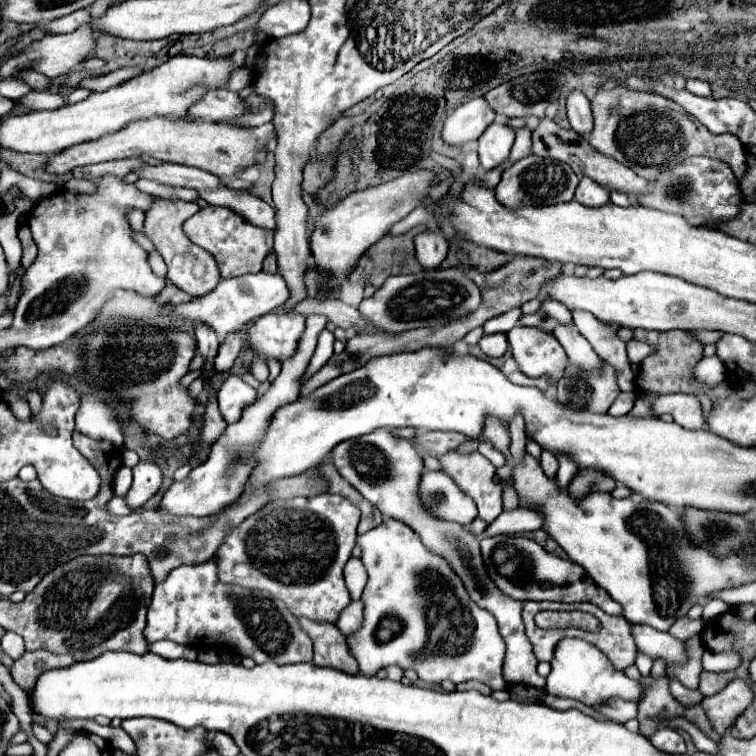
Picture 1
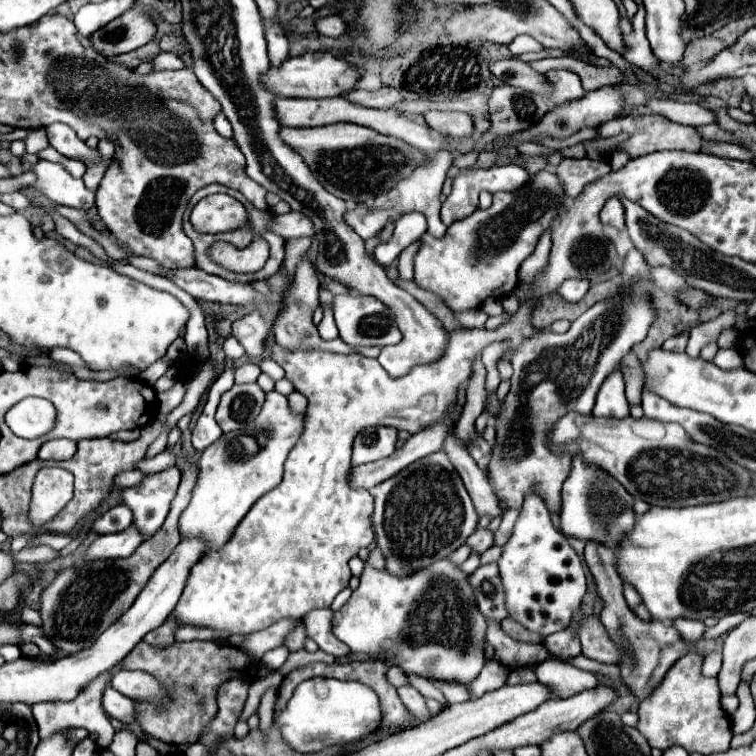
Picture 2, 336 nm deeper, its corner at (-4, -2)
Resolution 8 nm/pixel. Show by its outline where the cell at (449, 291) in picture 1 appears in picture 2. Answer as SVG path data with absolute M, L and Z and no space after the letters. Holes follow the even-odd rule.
M337 295L333 301L333 313L335 313L335 323L339 329L339 337L347 345L395 345L401 339L401 331L397 327L393 311L383 305L377 297L367 297L367 295Z

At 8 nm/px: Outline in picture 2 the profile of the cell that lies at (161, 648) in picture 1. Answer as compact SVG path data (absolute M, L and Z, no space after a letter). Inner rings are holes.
M117 663L113 669L101 673L101 675L99 675L95 681L91 681L91 683L87 685L87 689L81 691L79 697L73 699L73 701L35 703L35 705L33 705L33 717L35 717L35 721L37 721L37 725L39 725L39 737L41 737L41 739L47 739L47 737L51 737L53 733L57 733L59 729L83 727L83 729L87 729L89 733L95 733L95 735L97 735L95 743L97 743L99 749L107 749L107 747L111 745L111 739L113 739L115 731L113 731L113 725L111 725L109 717L107 717L105 711L103 711L103 703L101 703L101 699L103 699L103 691L105 691L105 687L111 683L113 673L115 673L115 671L121 671L121 669L123 669L123 663Z

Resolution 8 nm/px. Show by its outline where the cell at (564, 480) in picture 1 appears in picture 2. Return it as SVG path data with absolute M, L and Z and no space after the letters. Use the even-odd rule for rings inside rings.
M477 529L477 531L473 531L473 533L469 535L467 543L471 545L473 551L483 553L483 551L487 551L489 547L493 547L493 533L491 533L489 529Z

